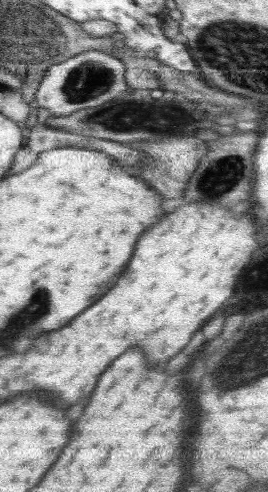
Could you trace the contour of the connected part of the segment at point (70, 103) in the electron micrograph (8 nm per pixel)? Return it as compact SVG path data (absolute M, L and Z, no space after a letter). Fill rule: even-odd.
M88 49L49 67L39 83L34 101L44 107L50 117L68 117L80 109L102 106L126 91L128 85L124 81L124 70L124 63L110 53Z

